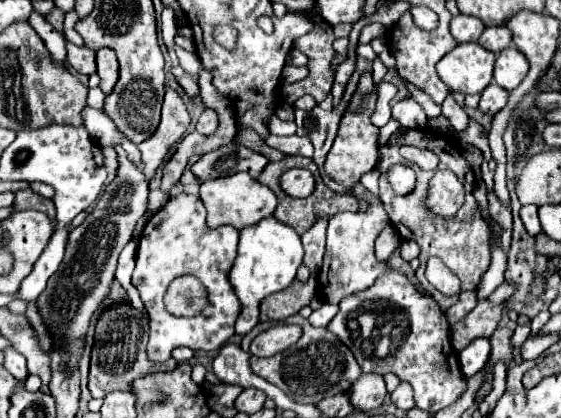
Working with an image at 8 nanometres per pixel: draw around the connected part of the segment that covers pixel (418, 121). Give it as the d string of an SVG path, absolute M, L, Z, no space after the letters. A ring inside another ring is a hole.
M412 97L392 103L392 119L396 119L402 127L426 127L428 125L428 117L424 109Z

